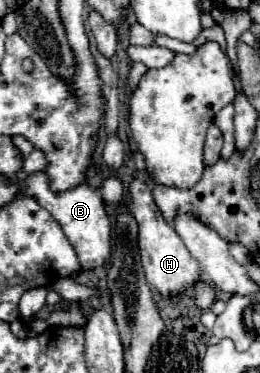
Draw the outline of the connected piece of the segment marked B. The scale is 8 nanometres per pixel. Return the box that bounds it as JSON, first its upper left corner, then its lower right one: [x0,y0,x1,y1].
[21,172,111,270]

